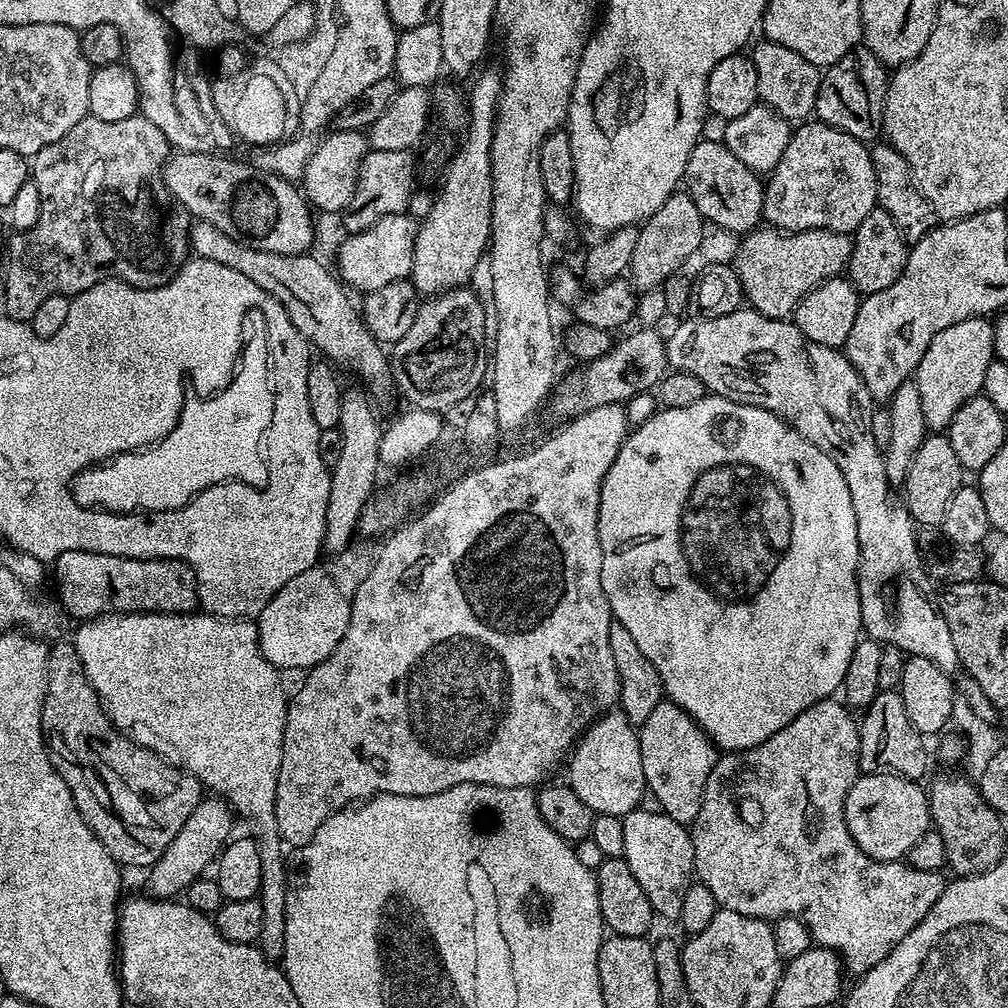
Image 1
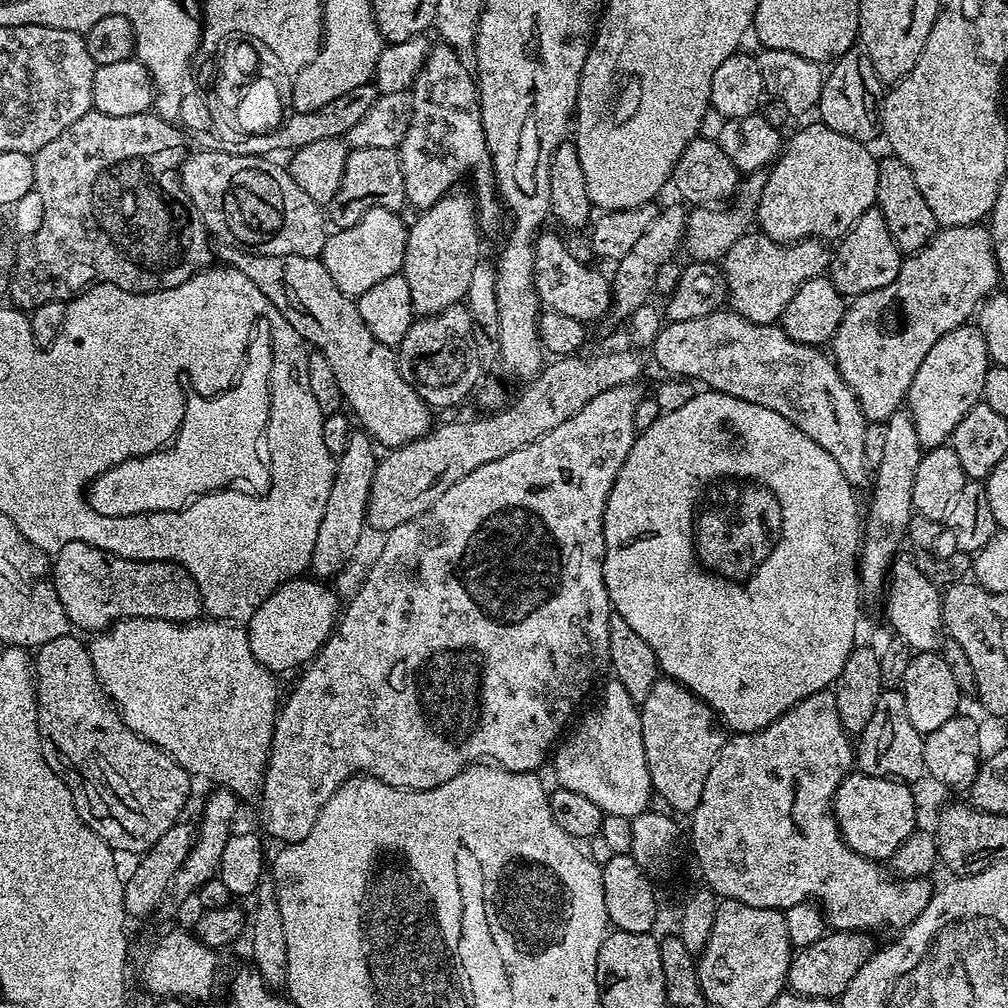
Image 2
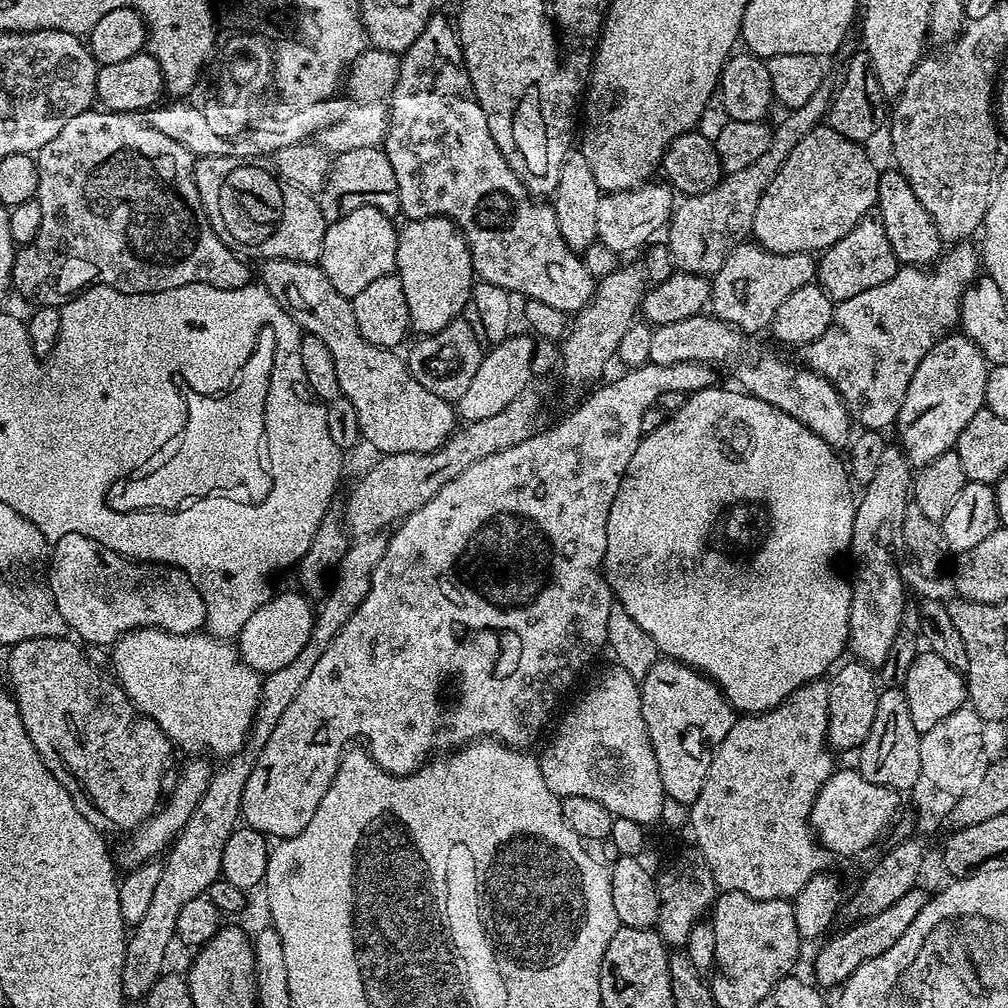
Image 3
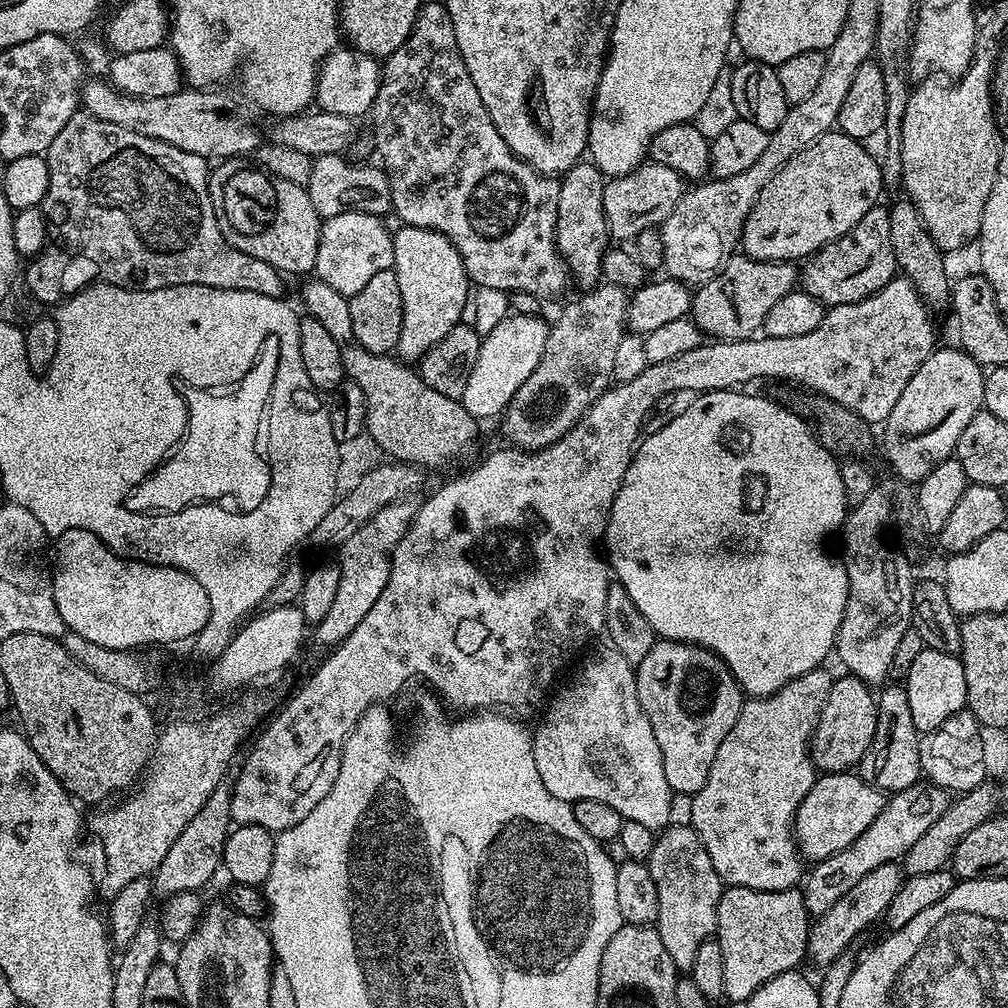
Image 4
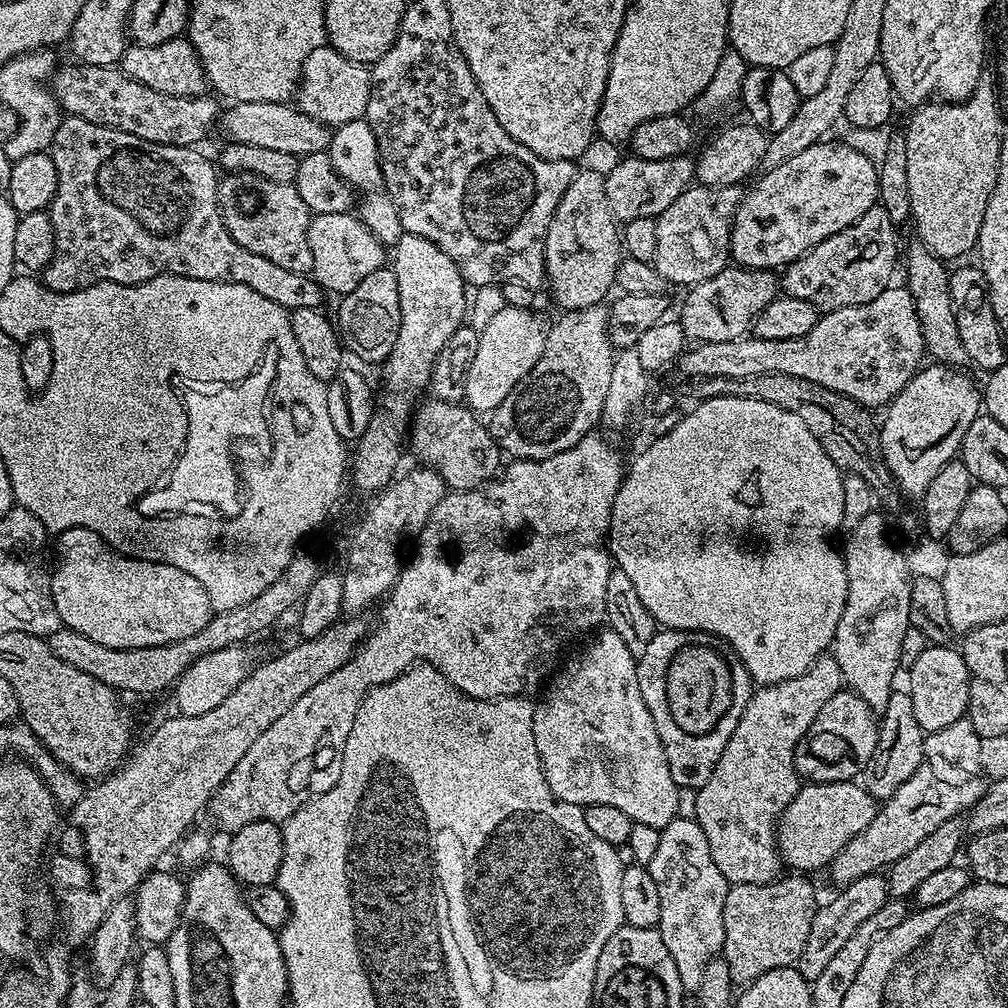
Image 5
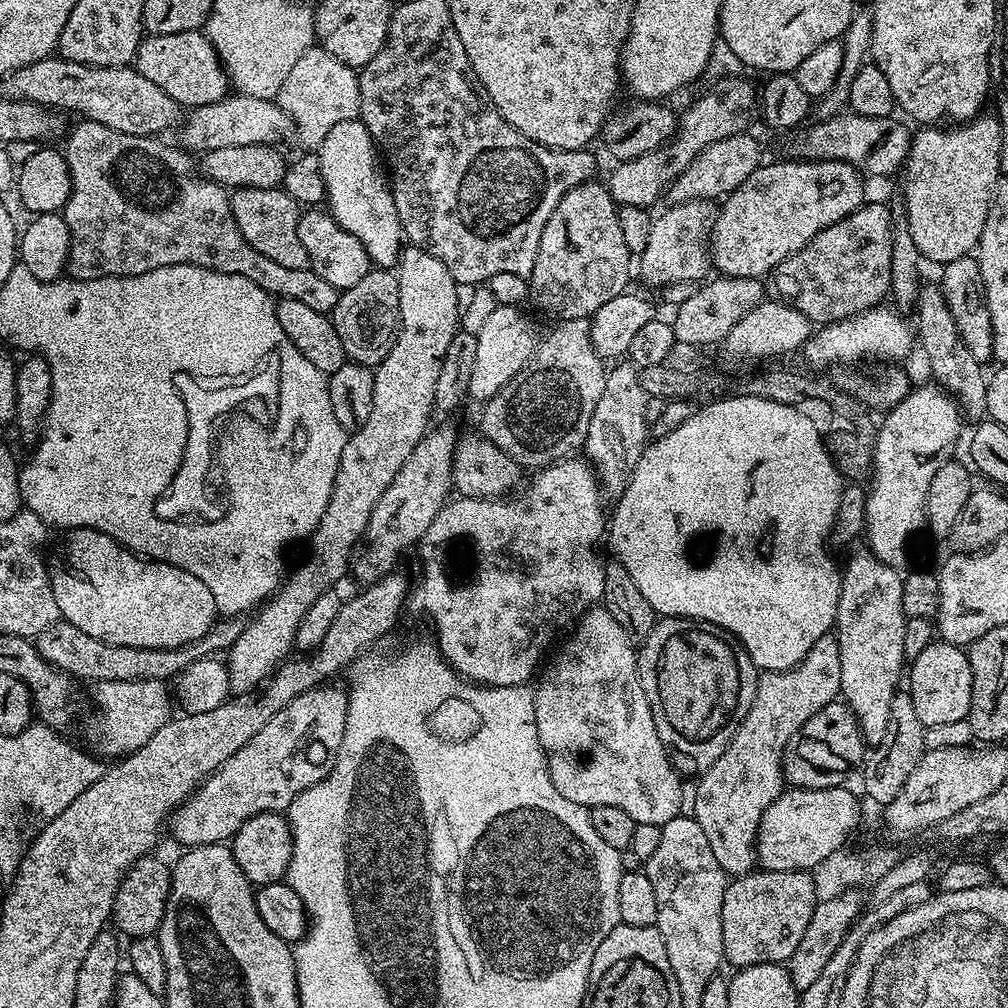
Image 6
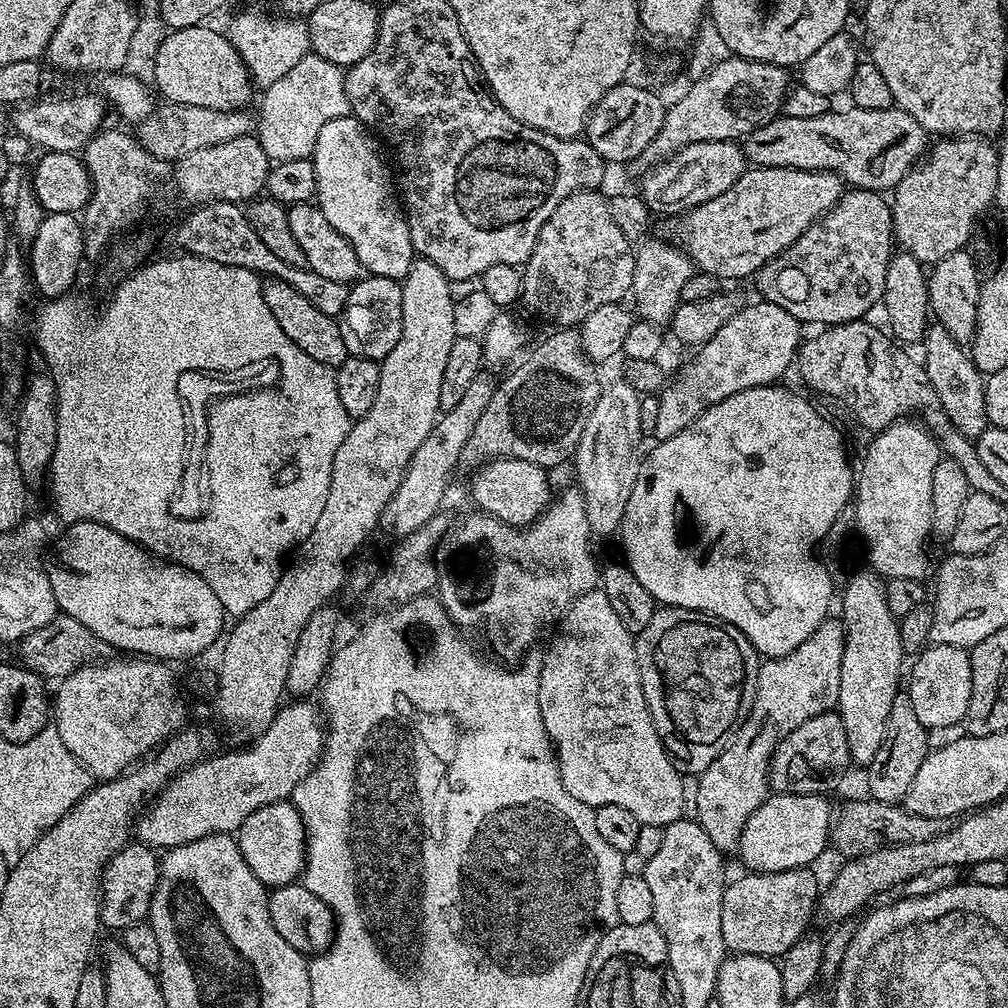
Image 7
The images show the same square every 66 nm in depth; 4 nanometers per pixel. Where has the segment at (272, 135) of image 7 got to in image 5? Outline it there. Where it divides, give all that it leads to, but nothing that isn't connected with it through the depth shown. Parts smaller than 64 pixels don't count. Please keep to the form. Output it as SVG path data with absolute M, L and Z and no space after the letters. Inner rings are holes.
M325 44L312 51L310 58L306 58L302 66L298 85L298 106L306 114L317 118L328 127L335 128L365 117L370 88L371 71L365 65L355 63L338 54L331 45Z

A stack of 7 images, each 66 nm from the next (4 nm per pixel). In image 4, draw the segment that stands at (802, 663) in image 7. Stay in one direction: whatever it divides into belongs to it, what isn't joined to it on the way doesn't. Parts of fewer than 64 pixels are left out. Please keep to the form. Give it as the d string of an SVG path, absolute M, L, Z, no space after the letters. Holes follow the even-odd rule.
M821 666L810 670L786 682L786 686L769 696L745 699L740 707L738 722L730 726L730 734L722 738L722 746L718 746L718 754L714 754L714 762L702 790L698 790L692 797L691 827L697 832L718 878L725 885L773 892L795 888L801 883L802 857L796 847L794 825L798 806L802 798L810 794L810 786L814 786L818 775L818 769L809 755L809 745L834 681L833 674L826 669Z

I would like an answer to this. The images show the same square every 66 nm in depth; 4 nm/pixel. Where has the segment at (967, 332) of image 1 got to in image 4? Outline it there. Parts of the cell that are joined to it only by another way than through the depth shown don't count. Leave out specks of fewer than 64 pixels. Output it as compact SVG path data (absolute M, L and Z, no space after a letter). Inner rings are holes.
M937 347L918 366L914 378L902 390L902 398L890 410L884 431L884 452L904 482L918 482L955 453L962 430L984 408L985 369L980 367L963 348Z

